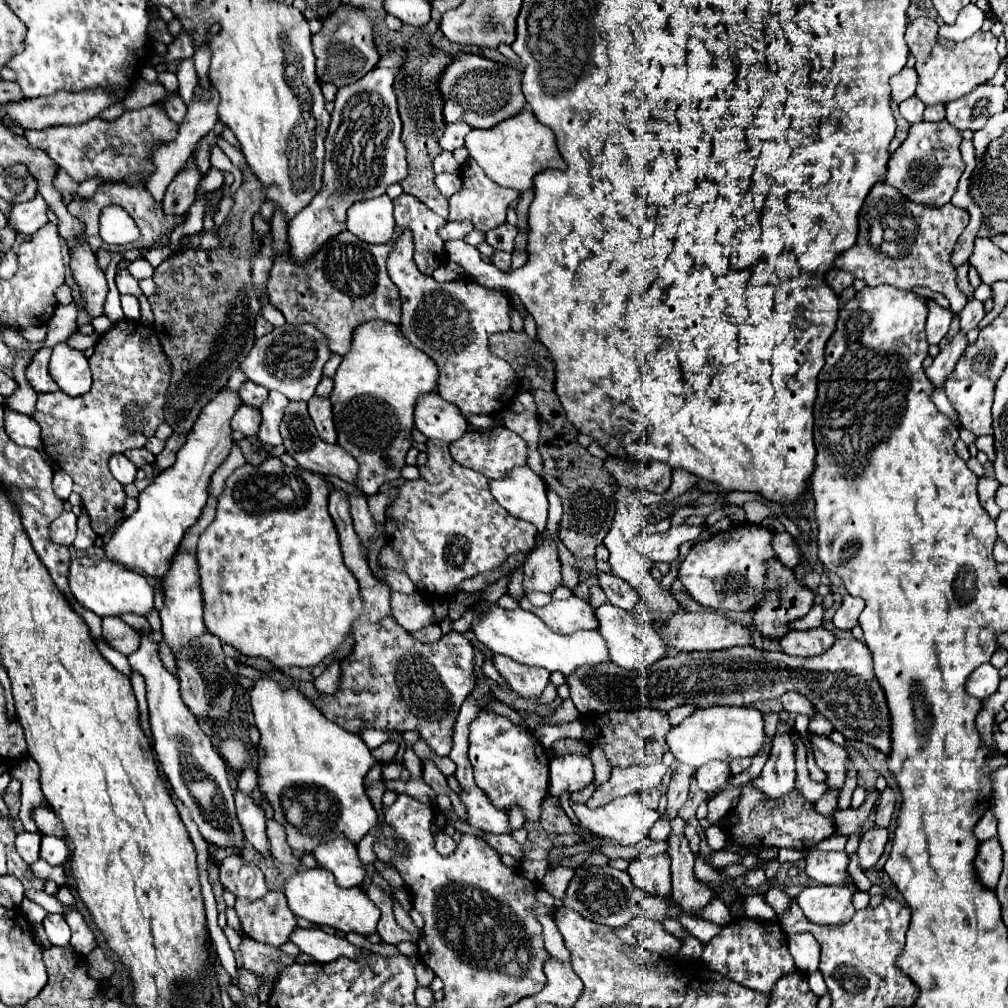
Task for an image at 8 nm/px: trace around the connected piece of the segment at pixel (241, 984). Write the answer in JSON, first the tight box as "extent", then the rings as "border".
{"extent":[236,968,260,996],"border":[[[238,968],[238,984],[236,984],[244,994],[254,996],[258,992],[260,986],[260,978],[252,972],[248,972],[246,968]]]}

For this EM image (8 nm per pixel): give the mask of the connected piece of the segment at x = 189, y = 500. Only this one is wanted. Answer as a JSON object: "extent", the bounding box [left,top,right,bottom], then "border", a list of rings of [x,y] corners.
{"extent":[104,386,242,578],"border":[[[228,386],[212,396],[212,400],[202,408],[192,432],[188,434],[188,440],[178,450],[176,464],[160,472],[154,482],[140,492],[138,510],[114,530],[110,542],[104,546],[108,560],[130,570],[140,570],[152,578],[160,578],[168,570],[184,532],[192,524],[196,524],[202,514],[208,498],[210,476],[230,454],[230,448],[234,444],[230,418],[240,404],[242,400],[238,392],[236,396],[232,396],[232,392],[228,392]]]}

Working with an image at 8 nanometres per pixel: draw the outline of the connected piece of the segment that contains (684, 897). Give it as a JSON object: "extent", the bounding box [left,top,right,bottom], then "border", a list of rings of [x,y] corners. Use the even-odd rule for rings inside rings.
{"extent":[668,820,714,912],"border":[[[672,820],[672,836],[668,838],[668,854],[672,858],[672,898],[678,906],[696,912],[714,898],[714,892],[700,884],[694,876],[694,856],[688,848],[684,828],[686,820]]]}

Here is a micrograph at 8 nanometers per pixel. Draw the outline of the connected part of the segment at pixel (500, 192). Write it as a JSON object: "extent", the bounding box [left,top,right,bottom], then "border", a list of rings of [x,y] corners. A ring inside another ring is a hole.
{"extent":[448,160,520,232],"border":[[[466,160],[460,174],[462,174],[464,186],[462,186],[460,192],[456,192],[450,198],[450,216],[448,216],[448,220],[470,220],[474,224],[474,228],[480,230],[480,232],[488,232],[490,228],[496,228],[498,224],[506,222],[506,208],[520,194],[512,188],[502,188],[496,182],[492,182],[474,160]]]}

